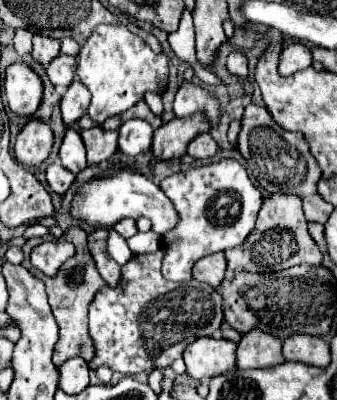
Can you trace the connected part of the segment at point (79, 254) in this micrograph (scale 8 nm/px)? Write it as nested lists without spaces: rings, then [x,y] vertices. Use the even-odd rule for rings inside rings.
[[[71,227],[63,239],[67,239],[69,243],[75,245],[75,255],[69,257],[61,271],[57,271],[55,277],[47,277],[45,273],[35,268],[31,261],[29,261],[29,255],[33,251],[33,247],[37,245],[37,239],[29,239],[25,245],[23,245],[23,251],[25,251],[25,259],[23,259],[23,265],[27,267],[33,275],[41,279],[45,285],[47,285],[47,295],[49,295],[49,305],[53,309],[53,315],[59,323],[59,343],[55,345],[55,353],[53,353],[53,363],[57,367],[61,367],[67,359],[73,359],[73,357],[83,357],[87,363],[95,357],[95,347],[93,347],[93,339],[89,335],[89,327],[87,327],[87,307],[89,303],[93,301],[97,289],[101,289],[105,285],[105,281],[101,279],[95,263],[93,263],[93,257],[89,255],[89,247],[87,247],[87,235],[83,229],[79,227]]]

